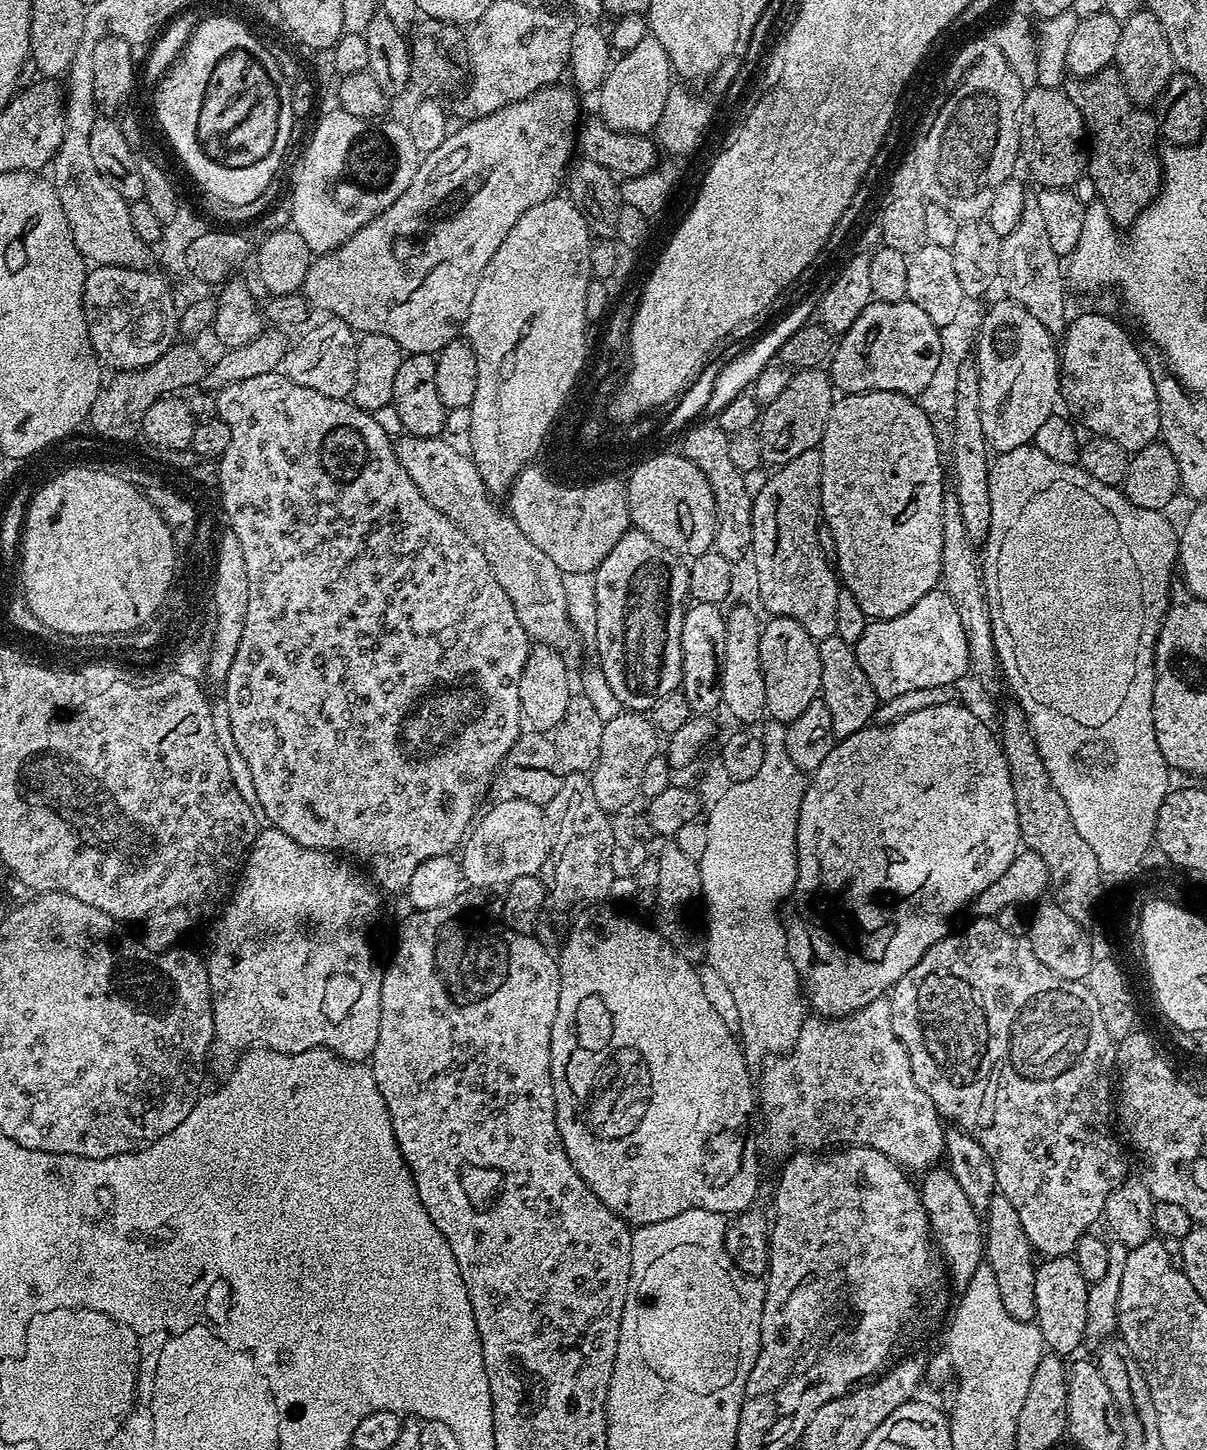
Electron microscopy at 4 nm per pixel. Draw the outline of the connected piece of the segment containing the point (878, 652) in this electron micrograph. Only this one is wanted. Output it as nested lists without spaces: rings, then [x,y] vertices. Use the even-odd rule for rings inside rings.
[[[943,590],[922,594],[906,614],[868,622],[864,633],[854,640],[854,647],[858,666],[866,670],[866,678],[881,701],[908,690],[955,685],[968,672],[966,634],[950,594]]]

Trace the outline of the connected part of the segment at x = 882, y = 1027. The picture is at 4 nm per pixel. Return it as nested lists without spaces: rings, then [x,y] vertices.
[[[881,998],[870,1002],[870,1006],[859,1008],[857,1012],[851,1012],[849,1016],[821,1018],[816,1014],[809,1015],[798,1034],[798,1042],[792,1047],[791,1052],[777,1055],[763,1065],[763,1067],[765,1066],[764,1073],[758,1076],[758,1112],[764,1115],[764,1148],[770,1155],[787,1158],[796,1152],[819,1152],[831,1149],[833,1146],[857,1146],[878,1150],[905,1170],[913,1170],[912,1168],[927,1170],[941,1163],[944,1155],[946,1128],[934,1102],[930,1102],[930,1098],[926,1098],[926,1093],[922,1091],[922,1086],[918,1086],[918,1082],[914,1082],[914,1070],[910,1070],[910,1054],[906,1050],[906,1046],[902,1046],[898,1034],[894,1034],[894,1022],[890,1014],[891,1005],[891,999]]]

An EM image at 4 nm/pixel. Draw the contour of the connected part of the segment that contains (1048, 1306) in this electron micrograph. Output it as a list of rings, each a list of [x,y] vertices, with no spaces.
[[[1071,1255],[1053,1256],[1045,1259],[1036,1269],[1034,1298],[1036,1299],[1035,1325],[1040,1329],[1045,1345],[1053,1353],[1068,1358],[1079,1344],[1085,1343],[1086,1294],[1088,1281],[1082,1278],[1078,1262]]]

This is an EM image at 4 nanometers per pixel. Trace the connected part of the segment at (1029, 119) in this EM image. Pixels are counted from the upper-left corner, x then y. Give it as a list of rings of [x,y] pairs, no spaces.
[[[1037,86],[1025,91],[1020,107],[1020,151],[1023,163],[1028,163],[1028,168],[1040,188],[1072,188],[1075,180],[1085,175],[1088,163],[1084,119],[1082,114],[1078,114],[1078,106],[1070,102],[1067,91],[1063,87],[1052,87]]]

